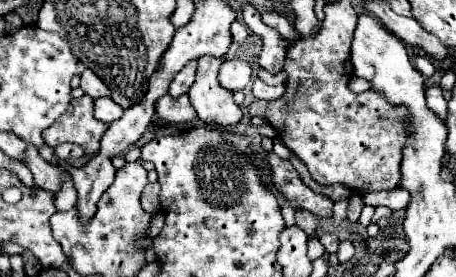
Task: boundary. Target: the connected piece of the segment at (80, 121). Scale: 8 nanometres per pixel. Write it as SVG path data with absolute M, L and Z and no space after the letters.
M82 95L80 99L72 99L68 109L58 117L58 123L50 125L42 139L56 147L60 143L74 143L84 149L86 155L96 155L100 149L100 137L108 129L106 123L94 117L94 99Z

